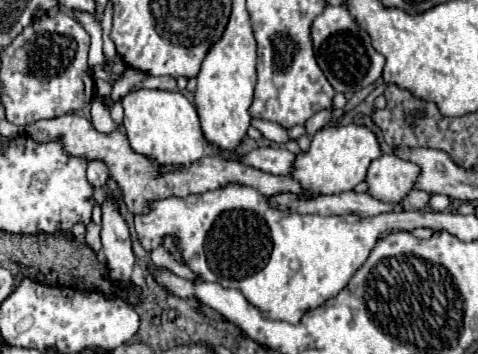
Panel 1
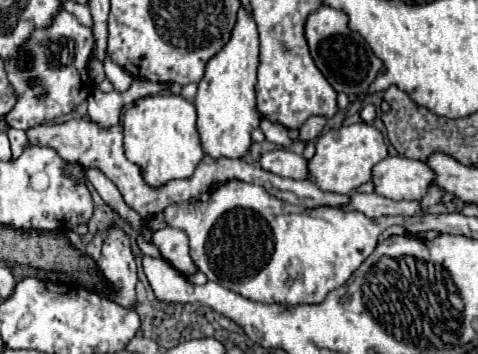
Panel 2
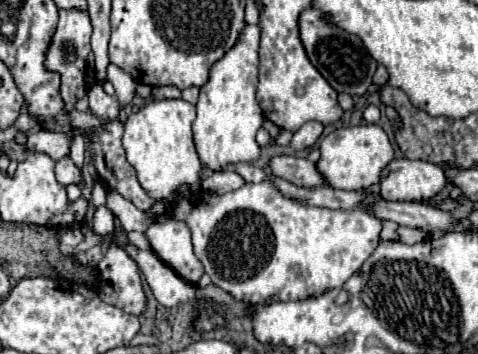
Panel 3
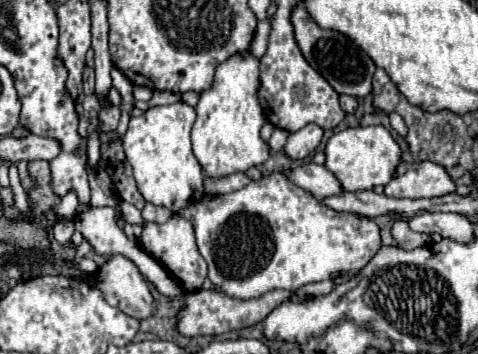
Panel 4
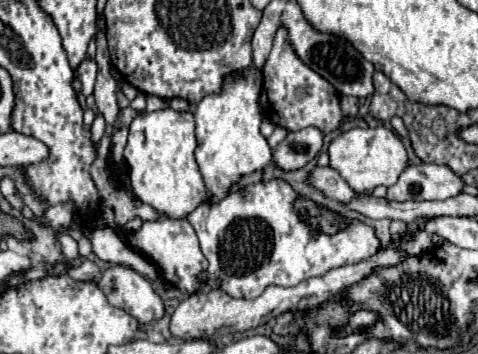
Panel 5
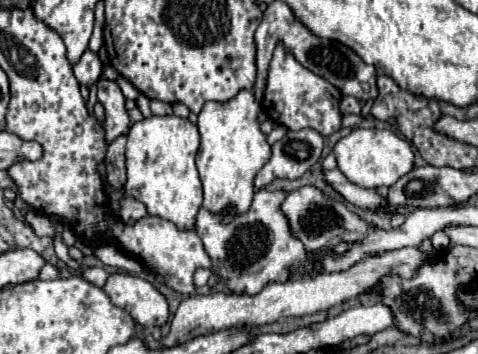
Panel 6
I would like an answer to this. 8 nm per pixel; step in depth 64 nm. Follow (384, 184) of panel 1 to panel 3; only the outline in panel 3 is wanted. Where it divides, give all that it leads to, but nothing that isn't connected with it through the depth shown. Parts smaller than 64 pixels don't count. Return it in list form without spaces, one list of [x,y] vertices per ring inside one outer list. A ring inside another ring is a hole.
[[[392,160],[384,170],[384,180],[380,182],[382,198],[396,202],[430,200],[440,194],[448,184],[444,170],[432,162],[422,160]]]

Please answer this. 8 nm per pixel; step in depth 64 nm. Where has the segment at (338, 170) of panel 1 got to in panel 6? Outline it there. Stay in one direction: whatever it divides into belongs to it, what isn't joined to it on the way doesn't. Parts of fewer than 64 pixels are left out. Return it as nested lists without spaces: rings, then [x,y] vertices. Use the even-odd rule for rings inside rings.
[[[354,128],[348,136],[336,142],[334,156],[344,176],[362,188],[392,186],[396,180],[400,180],[414,168],[414,152],[408,140],[398,136],[394,130],[384,130],[384,128],[374,128],[374,130]]]

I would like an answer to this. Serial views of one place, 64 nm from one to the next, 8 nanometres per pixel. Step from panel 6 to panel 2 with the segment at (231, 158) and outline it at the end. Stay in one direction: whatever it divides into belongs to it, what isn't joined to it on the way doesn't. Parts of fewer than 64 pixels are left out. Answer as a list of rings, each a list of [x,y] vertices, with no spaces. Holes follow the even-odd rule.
[[[240,10],[232,40],[206,64],[204,80],[198,84],[194,106],[198,110],[198,134],[204,154],[212,158],[242,158],[250,152],[252,130],[260,126],[256,110],[256,70],[258,70],[258,28],[256,22]]]

